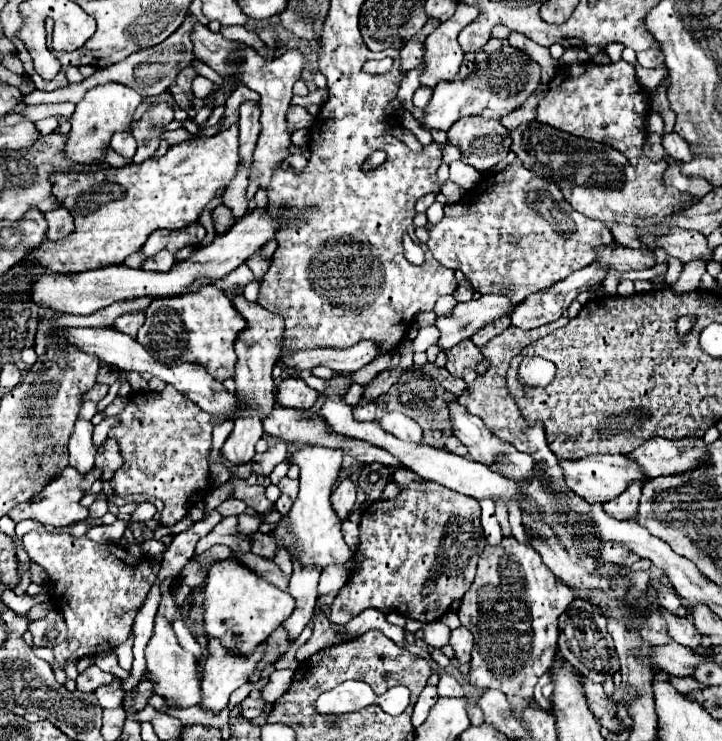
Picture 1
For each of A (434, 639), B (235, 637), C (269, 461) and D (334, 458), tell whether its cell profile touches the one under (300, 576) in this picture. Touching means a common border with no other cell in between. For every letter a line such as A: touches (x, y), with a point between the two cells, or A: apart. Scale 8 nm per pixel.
A: apart
B: touches (292, 609)
C: apart
D: touches (305, 564)

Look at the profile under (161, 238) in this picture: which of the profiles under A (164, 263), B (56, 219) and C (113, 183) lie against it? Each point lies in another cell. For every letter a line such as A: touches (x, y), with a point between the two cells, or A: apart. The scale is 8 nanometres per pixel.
A: touches (160, 251)
B: apart
C: touches (155, 230)

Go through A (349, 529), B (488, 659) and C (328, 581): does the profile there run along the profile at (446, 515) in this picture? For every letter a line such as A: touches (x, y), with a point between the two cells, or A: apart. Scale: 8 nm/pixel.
A: touches (358, 539)
B: touches (475, 572)
C: touches (342, 587)

